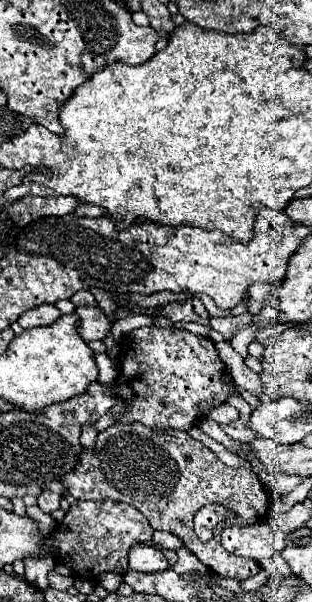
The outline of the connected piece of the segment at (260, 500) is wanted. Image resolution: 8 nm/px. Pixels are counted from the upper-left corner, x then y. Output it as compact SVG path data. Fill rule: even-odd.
M116 423L98 433L94 449L84 449L78 469L72 469L72 473L62 477L60 483L66 493L76 499L98 501L110 497L132 505L148 517L154 529L178 535L184 547L220 577L244 581L260 571L256 561L228 553L220 545L220 533L228 525L252 525L264 521L268 517L272 497L264 491L260 479L250 467L236 469L224 465L206 445L192 439L186 431L150 429L138 423ZM208 503L220 503L236 517L218 523L212 539L200 545L192 519L196 511Z

